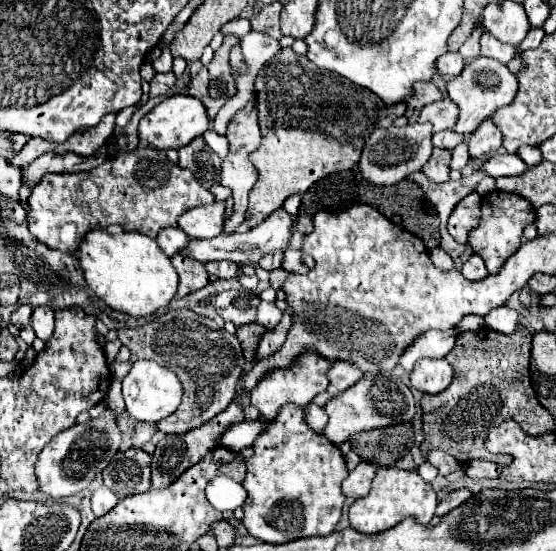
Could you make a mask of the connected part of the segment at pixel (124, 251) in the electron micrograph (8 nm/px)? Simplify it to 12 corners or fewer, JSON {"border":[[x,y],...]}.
{"border":[[93,228],[77,248],[89,288],[149,316],[177,292],[169,256],[145,234]]}

